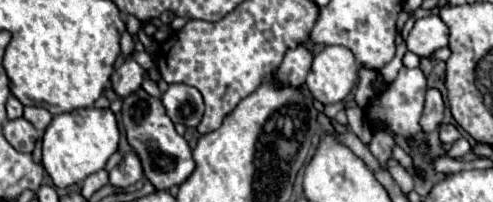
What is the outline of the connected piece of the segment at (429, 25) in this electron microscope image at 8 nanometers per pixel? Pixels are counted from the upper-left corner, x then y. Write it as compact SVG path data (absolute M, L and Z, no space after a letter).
M426 16L414 22L414 28L410 30L406 44L410 52L424 58L424 56L430 56L438 48L446 48L448 38L450 38L450 28L442 22L442 18Z

